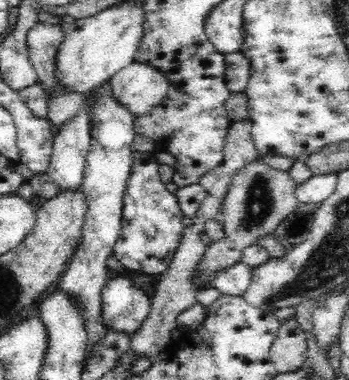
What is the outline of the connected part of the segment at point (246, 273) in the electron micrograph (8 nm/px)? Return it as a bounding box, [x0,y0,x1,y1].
[210,262,253,296]

